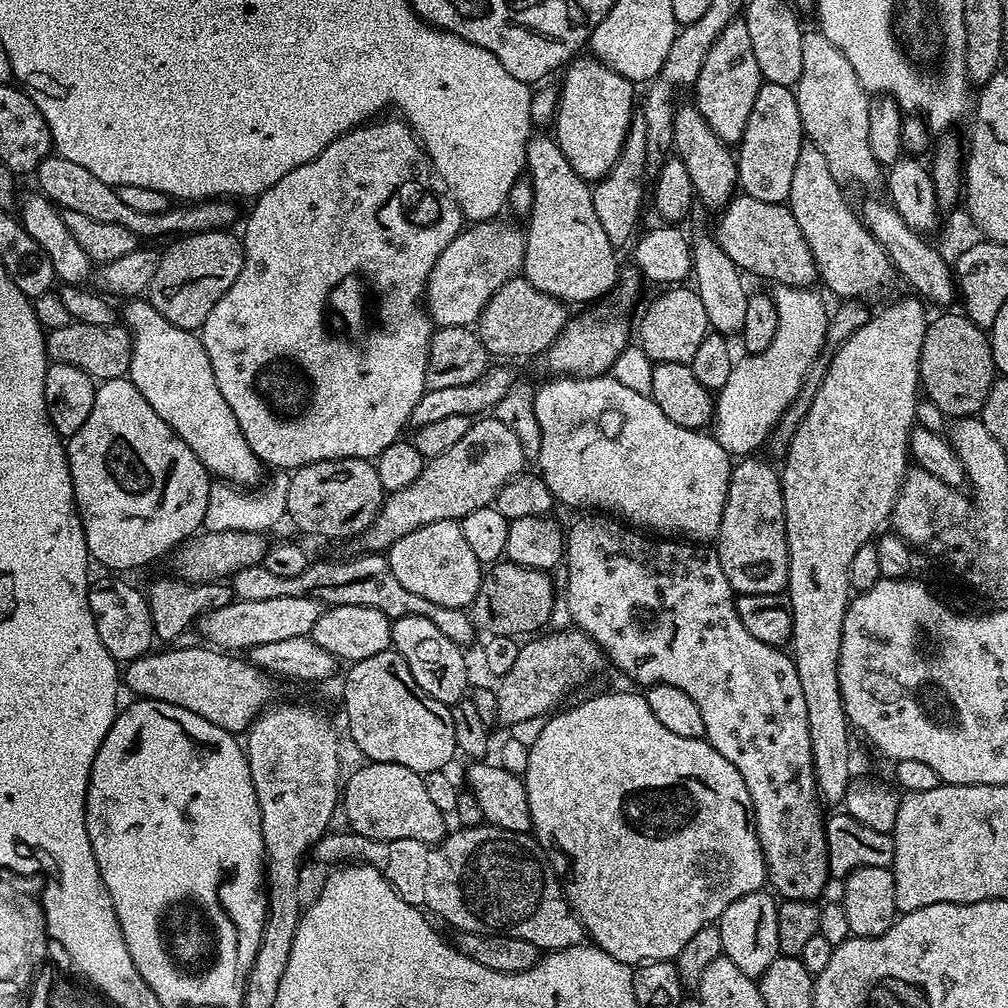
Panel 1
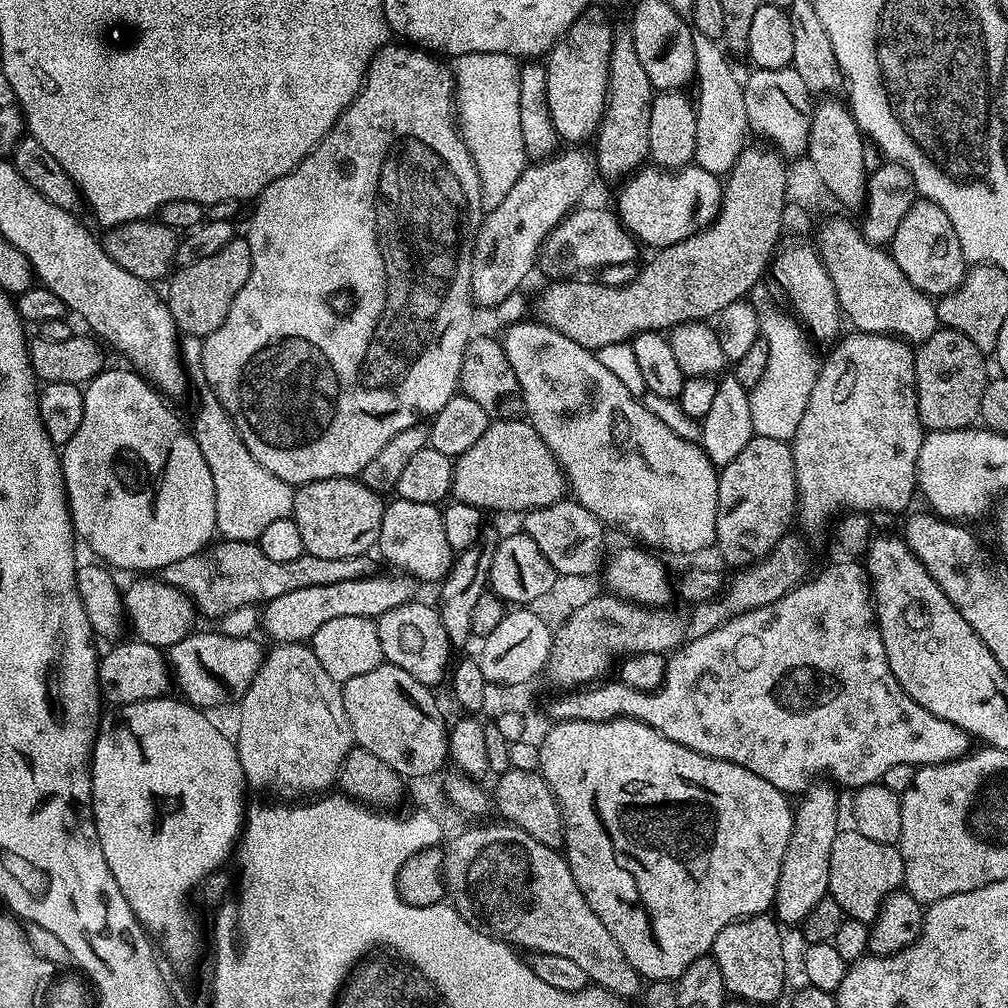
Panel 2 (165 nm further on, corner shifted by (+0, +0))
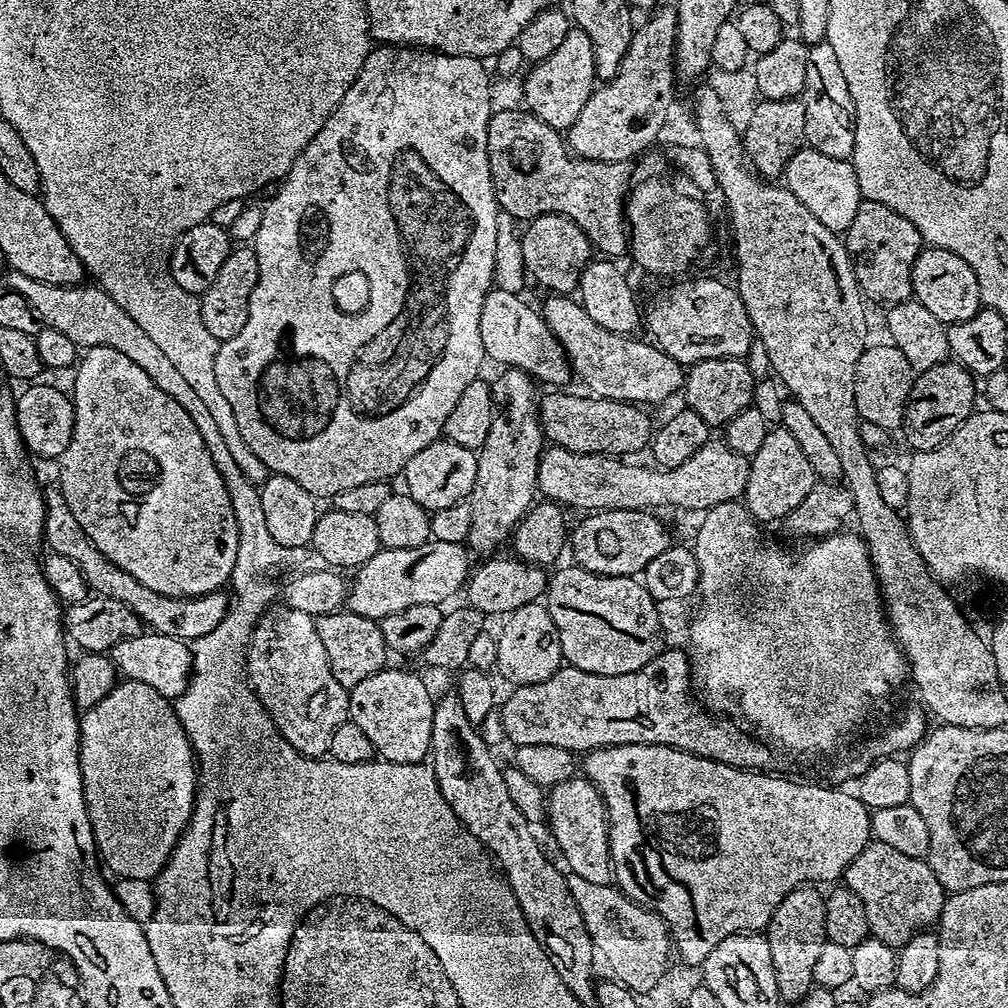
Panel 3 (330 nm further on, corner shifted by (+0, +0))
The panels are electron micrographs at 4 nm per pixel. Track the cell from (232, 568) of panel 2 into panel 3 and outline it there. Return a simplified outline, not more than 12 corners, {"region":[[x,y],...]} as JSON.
{"region":[[59,487],[44,492],[43,543],[95,595],[145,629],[191,642],[227,614],[227,591],[158,594],[86,538]]}

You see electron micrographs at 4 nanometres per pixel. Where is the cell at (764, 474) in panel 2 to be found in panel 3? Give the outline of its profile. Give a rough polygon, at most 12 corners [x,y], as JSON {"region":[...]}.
{"region":[[769,427],[742,503],[783,521],[817,484],[794,434]]}

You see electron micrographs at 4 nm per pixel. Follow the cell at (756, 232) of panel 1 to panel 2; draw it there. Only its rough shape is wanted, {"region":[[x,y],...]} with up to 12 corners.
{"region":[[644,166],[614,203],[652,250],[708,227],[721,177]]}

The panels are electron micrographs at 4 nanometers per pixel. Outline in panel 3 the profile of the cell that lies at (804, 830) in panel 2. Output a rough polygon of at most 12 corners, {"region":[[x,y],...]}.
{"region":[[790,890],[766,929],[784,1002],[814,984],[824,896]]}

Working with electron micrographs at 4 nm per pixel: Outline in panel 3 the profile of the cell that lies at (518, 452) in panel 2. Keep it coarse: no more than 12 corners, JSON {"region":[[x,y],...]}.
{"region":[[712,438],[671,470],[545,447],[545,501],[591,514],[739,501],[750,460]]}

